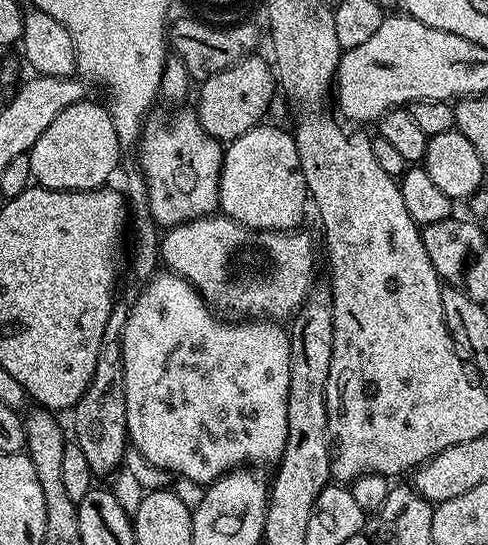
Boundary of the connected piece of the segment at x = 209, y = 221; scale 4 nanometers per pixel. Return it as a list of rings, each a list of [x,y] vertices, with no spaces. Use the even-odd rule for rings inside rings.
[[[213,215],[210,217],[199,217],[197,221],[191,221],[185,225],[173,225],[160,238],[160,259],[163,268],[169,273],[176,273],[182,279],[186,279],[193,287],[200,292],[200,297],[209,309],[215,311],[224,319],[285,319],[291,318],[296,310],[304,304],[309,293],[314,288],[316,277],[316,245],[312,242],[312,237],[305,231],[289,231],[279,233],[278,231],[266,231],[265,229],[251,229],[234,219],[223,215]]]

